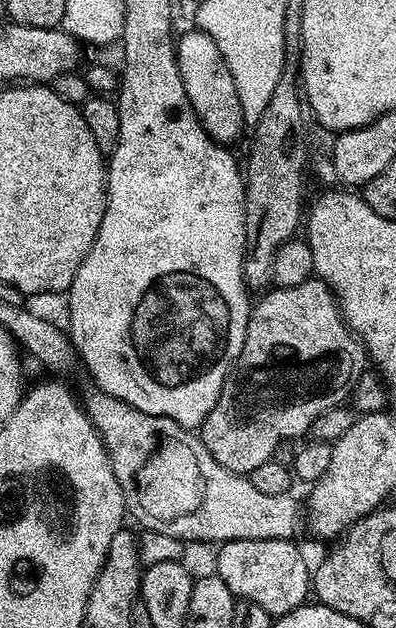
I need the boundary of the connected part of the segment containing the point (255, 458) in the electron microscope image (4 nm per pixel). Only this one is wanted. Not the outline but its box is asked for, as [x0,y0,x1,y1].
[199,277,362,476]

